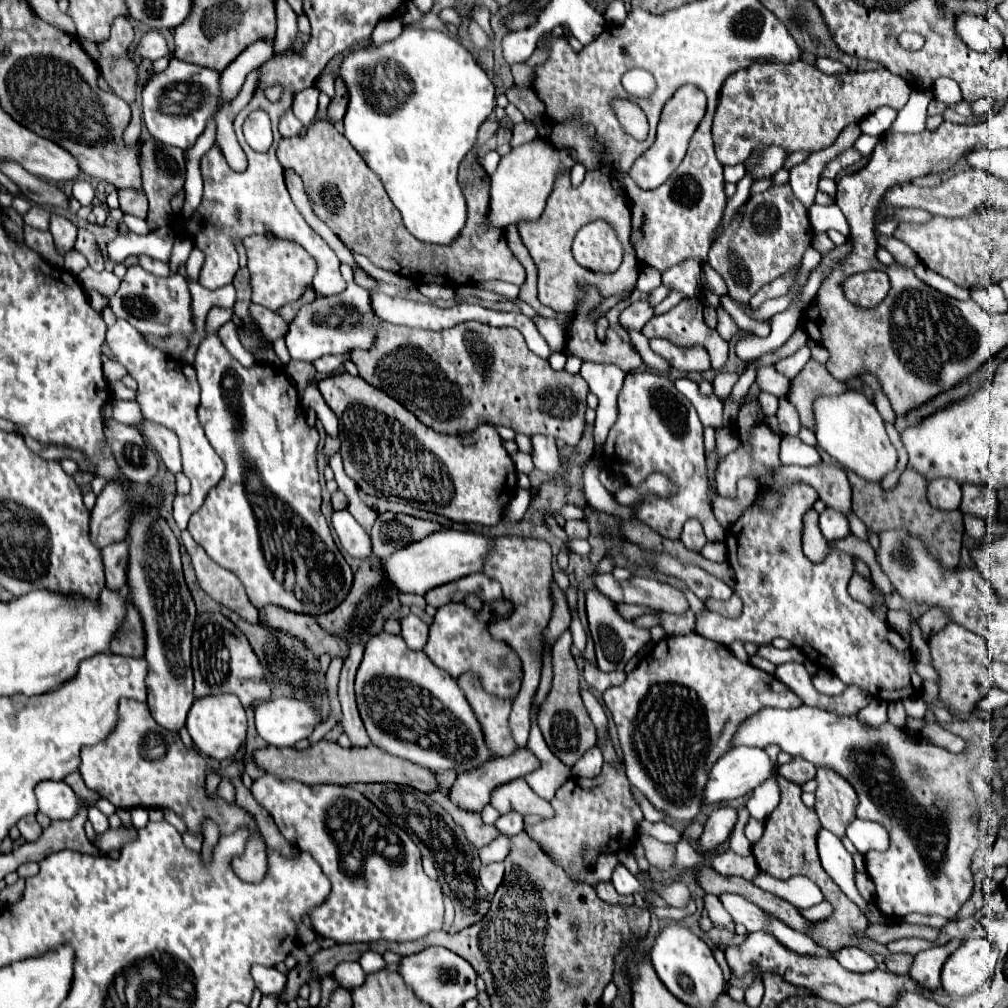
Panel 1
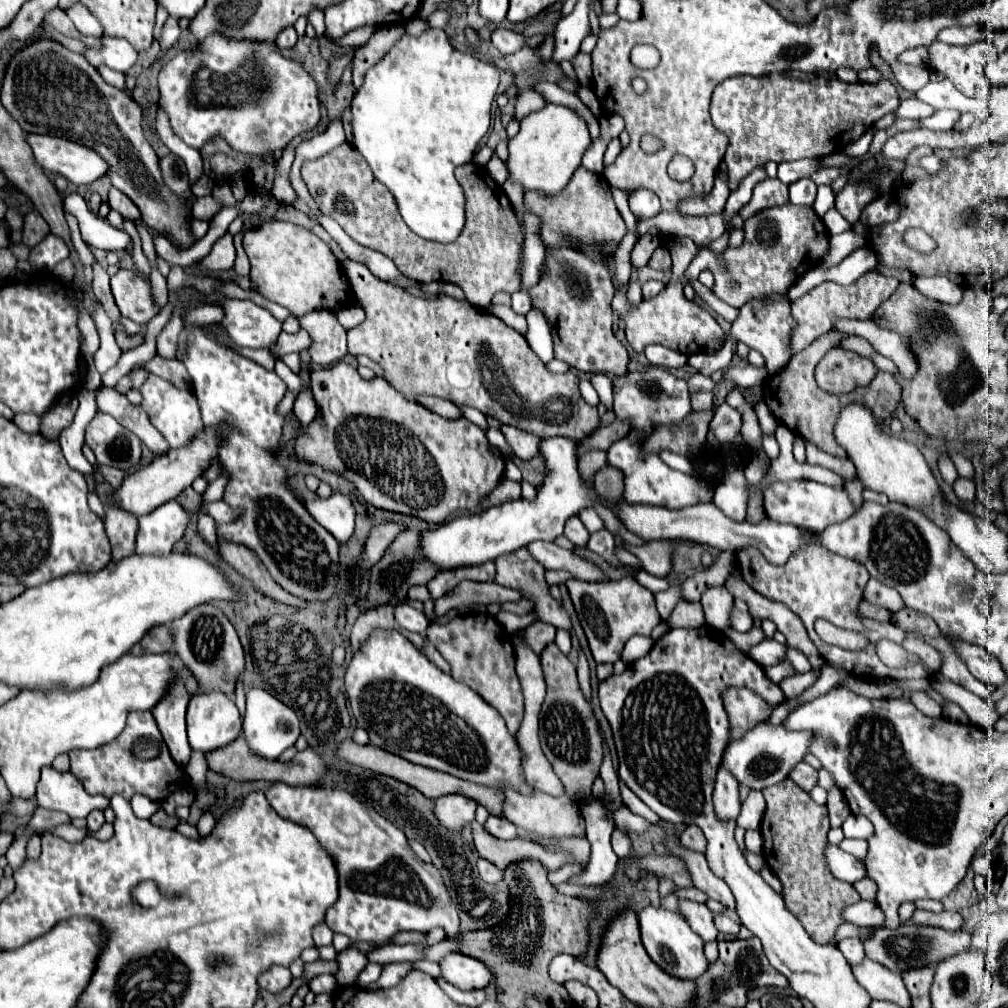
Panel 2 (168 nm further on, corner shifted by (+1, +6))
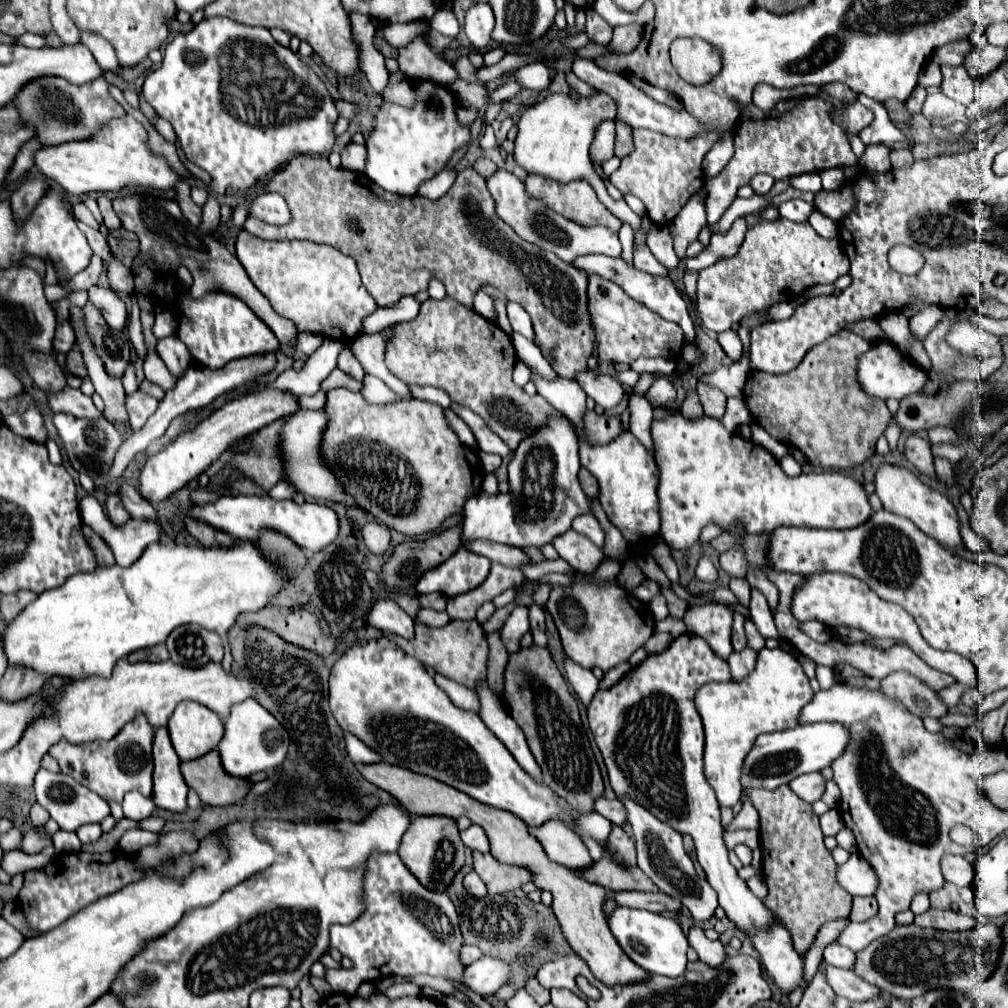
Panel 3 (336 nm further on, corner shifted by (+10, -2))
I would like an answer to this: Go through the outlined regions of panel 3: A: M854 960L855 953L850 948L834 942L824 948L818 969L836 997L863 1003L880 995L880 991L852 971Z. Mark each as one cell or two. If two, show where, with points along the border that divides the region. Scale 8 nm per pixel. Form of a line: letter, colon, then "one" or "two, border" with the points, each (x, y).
A: two, border (823, 957), (826, 961), (837, 967), (851, 969)

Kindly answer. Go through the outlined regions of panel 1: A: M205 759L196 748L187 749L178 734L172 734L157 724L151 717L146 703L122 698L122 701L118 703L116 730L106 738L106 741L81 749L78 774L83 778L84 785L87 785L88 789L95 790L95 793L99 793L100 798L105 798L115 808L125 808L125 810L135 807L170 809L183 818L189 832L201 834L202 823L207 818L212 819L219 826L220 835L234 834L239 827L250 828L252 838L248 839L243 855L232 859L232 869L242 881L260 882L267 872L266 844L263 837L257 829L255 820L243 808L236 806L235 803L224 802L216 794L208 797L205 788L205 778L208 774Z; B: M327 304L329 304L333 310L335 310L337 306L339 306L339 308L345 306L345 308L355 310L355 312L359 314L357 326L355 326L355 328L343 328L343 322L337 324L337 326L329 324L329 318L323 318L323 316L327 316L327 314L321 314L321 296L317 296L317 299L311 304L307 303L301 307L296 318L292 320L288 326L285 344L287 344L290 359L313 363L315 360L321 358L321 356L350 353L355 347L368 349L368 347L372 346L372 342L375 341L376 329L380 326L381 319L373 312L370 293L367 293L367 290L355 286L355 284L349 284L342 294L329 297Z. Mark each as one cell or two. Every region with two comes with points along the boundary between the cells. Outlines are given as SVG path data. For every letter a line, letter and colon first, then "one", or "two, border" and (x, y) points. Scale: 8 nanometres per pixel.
A: one
B: one

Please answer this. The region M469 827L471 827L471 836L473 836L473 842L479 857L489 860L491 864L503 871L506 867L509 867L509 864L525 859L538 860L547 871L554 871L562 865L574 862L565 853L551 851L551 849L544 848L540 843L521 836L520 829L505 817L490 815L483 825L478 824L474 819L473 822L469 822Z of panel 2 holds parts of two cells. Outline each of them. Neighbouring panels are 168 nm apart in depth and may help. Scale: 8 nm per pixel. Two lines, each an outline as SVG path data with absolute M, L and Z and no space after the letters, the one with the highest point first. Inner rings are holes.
M490 815L483 826L492 836L502 840L513 839L521 835L520 829L515 824L501 816Z
M475 819L469 822L469 827L479 857L489 860L491 864L503 871L509 867L509 864L525 859L538 860L547 871L554 871L562 865L574 862L569 855L544 848L540 843L530 841L528 837L520 835L509 840L495 838Z

